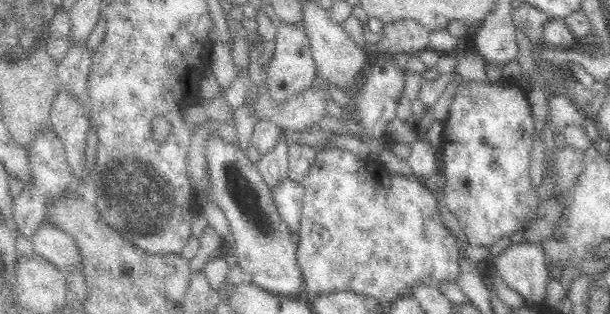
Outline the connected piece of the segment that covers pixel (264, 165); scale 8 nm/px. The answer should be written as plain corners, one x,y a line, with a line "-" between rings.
282,131
282,136
279,138
273,153
269,152
257,162
258,173
264,179
268,189
272,191
272,194
277,189
277,186
288,178
287,168
289,162
287,150
289,146
286,144
283,133

